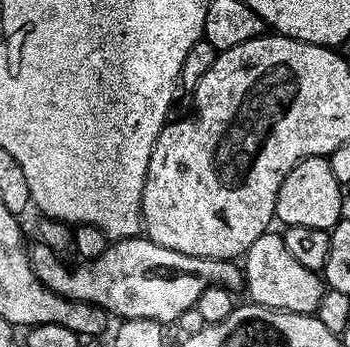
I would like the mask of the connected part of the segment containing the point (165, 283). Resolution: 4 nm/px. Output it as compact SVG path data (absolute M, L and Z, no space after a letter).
M144 235L122 237L109 243L97 258L82 260L73 266L44 243L30 244L29 262L35 275L55 295L69 301L84 301L86 306L113 313L117 319L147 319L158 323L176 323L179 315L196 306L203 291L212 285L237 291L243 285L243 269L236 260L212 261L192 257L149 240Z

